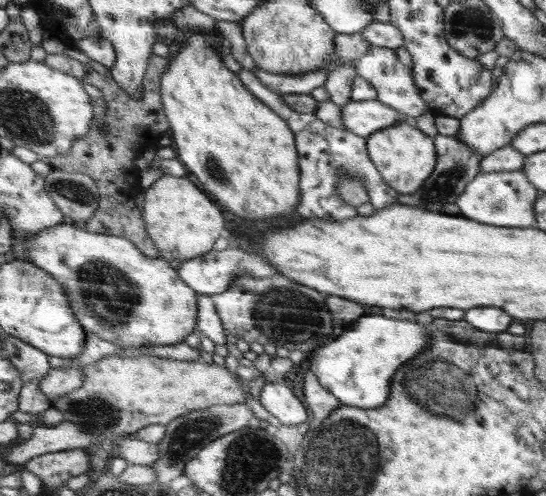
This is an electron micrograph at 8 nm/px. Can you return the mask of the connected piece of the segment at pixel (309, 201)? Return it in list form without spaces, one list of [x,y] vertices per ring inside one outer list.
[[[242,68],[236,74],[253,95],[262,99],[276,114],[280,115],[280,118],[287,121],[288,126],[295,134],[301,168],[300,187],[302,192],[300,198],[304,200],[304,202],[300,202],[300,210],[296,210],[300,216],[306,216],[306,218],[328,218],[330,216],[336,220],[356,216],[356,208],[346,204],[336,191],[336,186],[340,184],[344,174],[348,174],[348,176],[352,174],[352,178],[364,176],[362,184],[368,190],[369,203],[372,203],[376,210],[382,210],[382,208],[396,203],[399,193],[384,182],[378,168],[372,164],[367,150],[367,139],[346,128],[330,126],[314,113],[301,113],[292,110],[281,94],[264,86],[264,83],[260,82],[260,79],[248,69]]]

